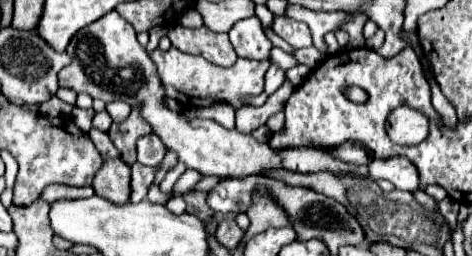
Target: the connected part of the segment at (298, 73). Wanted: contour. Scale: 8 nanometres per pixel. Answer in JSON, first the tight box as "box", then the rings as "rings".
{"box":[287,65,309,87],"rings":[[[297,65],[297,67],[293,67],[293,69],[287,71],[287,79],[289,79],[295,87],[301,85],[301,81],[303,81],[307,75],[309,75],[309,67],[307,67],[307,65]]]}

